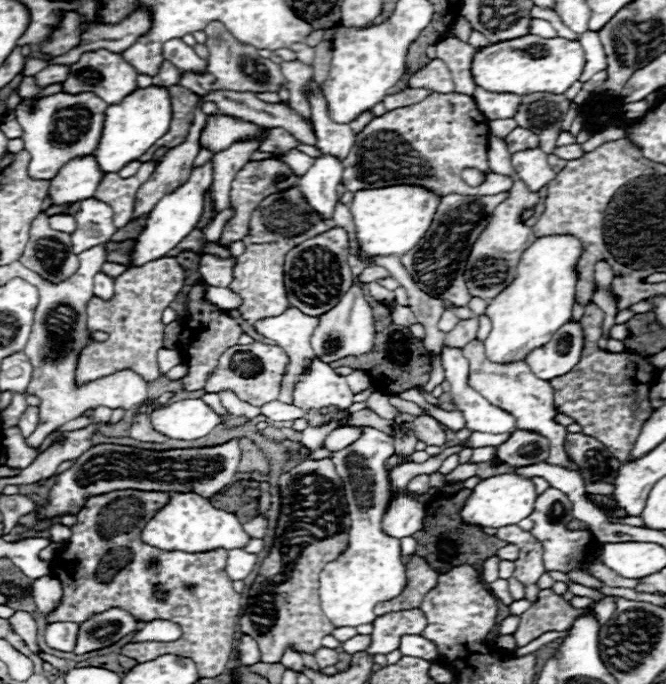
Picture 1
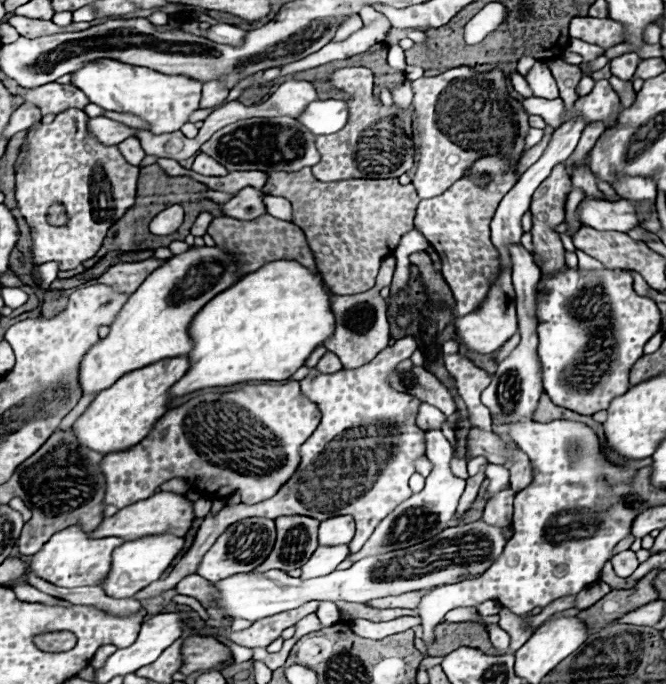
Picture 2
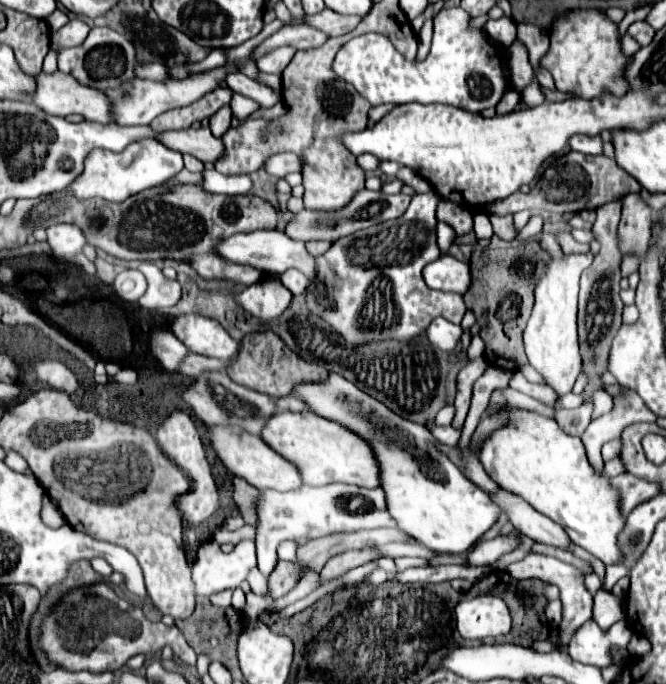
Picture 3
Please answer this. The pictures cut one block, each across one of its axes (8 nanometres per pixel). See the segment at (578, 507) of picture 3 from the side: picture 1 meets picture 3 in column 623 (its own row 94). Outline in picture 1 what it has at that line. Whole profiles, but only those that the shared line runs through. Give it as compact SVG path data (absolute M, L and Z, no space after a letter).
M528 34L524 38L514 38L512 42L496 42L484 50L476 50L472 58L472 78L476 86L488 92L510 92L518 96L534 92L564 94L580 78L584 64L586 60L580 42Z

